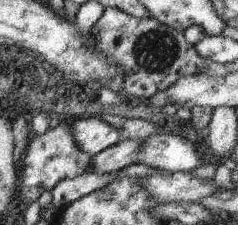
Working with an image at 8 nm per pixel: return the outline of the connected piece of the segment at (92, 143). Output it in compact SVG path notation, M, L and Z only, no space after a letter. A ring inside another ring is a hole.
M80 116L70 123L70 134L76 148L91 156L118 142L118 130L100 116Z

